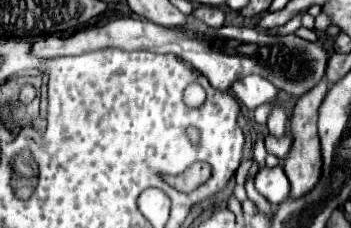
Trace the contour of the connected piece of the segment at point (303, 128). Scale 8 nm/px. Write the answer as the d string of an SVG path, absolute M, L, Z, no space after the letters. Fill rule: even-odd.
M322 79L316 89L308 91L306 95L302 95L296 101L296 107L290 115L290 133L292 133L292 147L290 153L286 155L282 167L290 179L292 185L292 193L290 197L302 197L304 193L308 193L320 179L320 171L322 171L322 157L320 157L320 141L318 141L318 129L316 129L316 119L318 119L318 107L324 99L328 91L326 79Z

